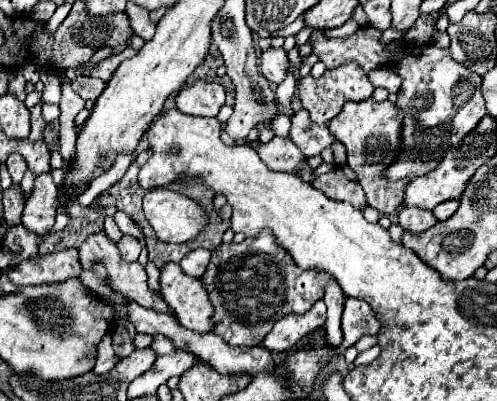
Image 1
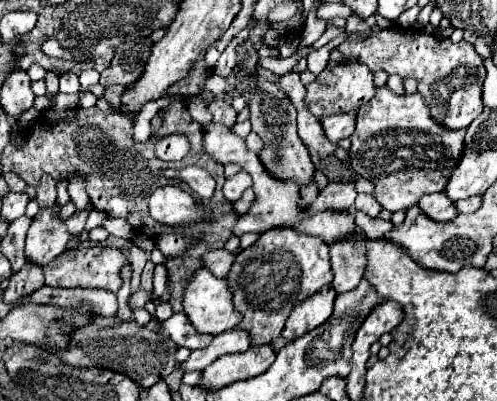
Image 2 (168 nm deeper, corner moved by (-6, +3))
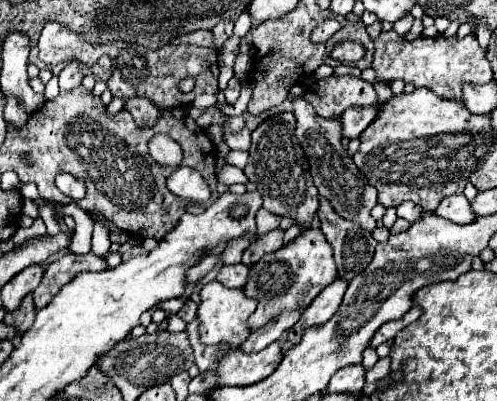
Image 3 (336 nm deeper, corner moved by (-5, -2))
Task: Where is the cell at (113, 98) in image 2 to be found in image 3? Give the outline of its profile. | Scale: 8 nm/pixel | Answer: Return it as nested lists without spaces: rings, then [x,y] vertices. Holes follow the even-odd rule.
[[[141,97],[125,99],[125,109],[133,115],[133,119],[139,125],[145,125],[145,127],[151,127],[157,121],[157,117],[161,115],[161,111],[155,107],[155,103],[151,103],[149,99],[141,99]]]

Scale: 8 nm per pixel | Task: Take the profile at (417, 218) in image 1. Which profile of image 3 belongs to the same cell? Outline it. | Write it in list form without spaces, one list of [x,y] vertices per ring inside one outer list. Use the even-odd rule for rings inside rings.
[[[451,195],[441,201],[441,205],[435,209],[437,217],[449,219],[453,223],[469,223],[475,219],[475,215],[469,209],[469,201],[463,195]]]

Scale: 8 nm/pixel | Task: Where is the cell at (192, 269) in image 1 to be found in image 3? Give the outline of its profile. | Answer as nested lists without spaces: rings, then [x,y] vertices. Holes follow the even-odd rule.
[[[243,263],[225,265],[225,267],[221,267],[221,271],[217,273],[217,281],[219,281],[221,285],[225,285],[225,287],[245,287],[247,273],[249,273],[249,267],[243,265]]]

